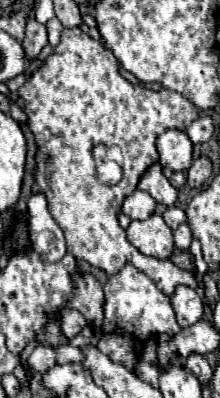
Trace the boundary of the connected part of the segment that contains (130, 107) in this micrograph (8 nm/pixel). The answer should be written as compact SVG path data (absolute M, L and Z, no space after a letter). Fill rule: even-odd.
M70 28L70 30L64 30L62 32L62 40L60 40L60 44L54 48L54 52L46 58L46 62L28 78L28 82L18 90L18 94L20 94L20 98L24 100L24 112L26 112L26 116L28 116L28 126L30 126L30 130L32 130L32 134L34 134L34 140L36 140L36 172L34 172L34 184L32 184L32 194L38 194L38 192L42 192L44 196L46 196L46 200L48 200L48 210L50 210L50 214L52 214L52 218L56 220L56 224L62 228L62 232L64 232L64 238L66 238L66 246L68 246L68 254L72 254L76 260L86 260L90 266L96 266L96 268L100 268L100 270L104 270L108 276L114 276L116 272L120 272L122 268L124 268L124 264L132 264L132 266L136 266L140 272L144 272L164 294L172 294L174 292L174 288L176 288L176 284L184 284L184 286L190 286L190 288L196 288L198 286L198 282L196 282L196 278L194 278L194 274L190 274L188 270L180 270L178 266L174 266L170 260L158 260L158 258L152 258L152 256L146 256L146 254L142 254L142 252L138 252L130 242L128 242L128 238L126 238L126 232L124 232L124 228L118 224L118 212L120 212L120 204L122 204L122 200L124 200L124 196L128 196L128 194L132 194L134 190L136 190L136 186L138 186L138 180L140 180L140 176L152 166L152 164L156 164L158 162L158 152L156 152L156 138L162 134L162 132L166 132L166 130L170 130L170 128L176 128L176 130L186 130L194 120L198 120L200 118L200 108L196 108L188 98L184 98L180 92L174 92L174 90L166 90L166 88L160 88L160 90L150 90L150 88L146 88L146 86L140 86L140 84L132 84L132 82L128 82L122 74L120 74L120 64L118 64L118 60L116 60L116 56L102 44L102 42L98 42L98 40L94 40L94 38L90 38L86 32L82 32L80 28ZM96 144L104 144L104 146L112 146L112 144L116 144L116 146L120 146L120 150L122 150L122 154L126 154L126 158L124 158L124 176L122 176L122 180L118 182L118 184L114 184L114 186L106 186L106 184L102 184L100 180L98 180L98 176L96 176L96 164L94 164L94 156L92 156L92 148L96 146Z

